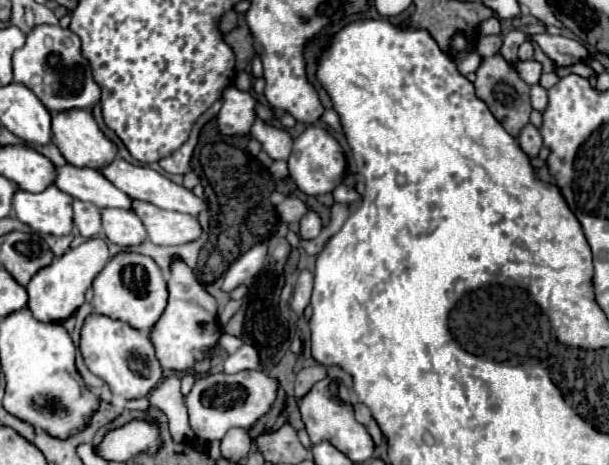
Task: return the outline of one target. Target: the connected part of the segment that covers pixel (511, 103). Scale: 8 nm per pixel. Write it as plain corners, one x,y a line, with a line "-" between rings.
482,36
478,40
478,52
484,58
484,62
480,64
480,68
476,70
476,96
486,102
486,106
490,108
490,112
494,114
494,118
504,126
504,130
518,138
520,130
530,124
530,112
532,112
532,104
530,104
530,86
518,76
518,72
514,70
512,64
508,64
498,52
498,42
502,42
502,36

